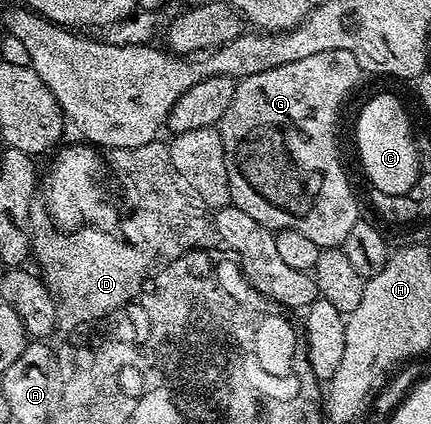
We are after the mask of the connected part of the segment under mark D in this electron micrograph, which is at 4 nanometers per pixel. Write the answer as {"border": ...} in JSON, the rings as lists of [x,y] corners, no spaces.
{"border":[[[156,139],[149,144],[133,148],[133,158],[137,168],[143,170],[143,176],[147,180],[147,192],[145,200],[138,201],[133,206],[129,239],[119,241],[114,235],[94,234],[88,227],[70,232],[54,230],[31,238],[32,257],[39,262],[42,277],[57,301],[56,324],[60,335],[72,335],[78,326],[89,324],[126,307],[140,295],[145,286],[143,284],[149,278],[154,279],[185,253],[212,249],[212,244],[217,240],[217,227],[213,225],[211,210],[203,202],[203,198],[199,198],[199,193],[187,183],[187,178],[183,178],[183,174],[175,170],[168,143]]]}

